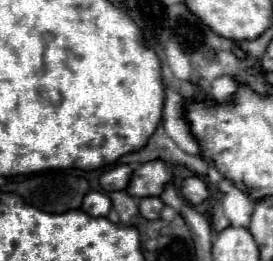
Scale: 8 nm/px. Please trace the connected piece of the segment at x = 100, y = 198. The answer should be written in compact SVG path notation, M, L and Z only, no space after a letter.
M90 191L86 197L84 197L84 203L82 203L82 211L88 213L88 215L108 215L110 211L110 199L106 193L100 193L100 191Z

